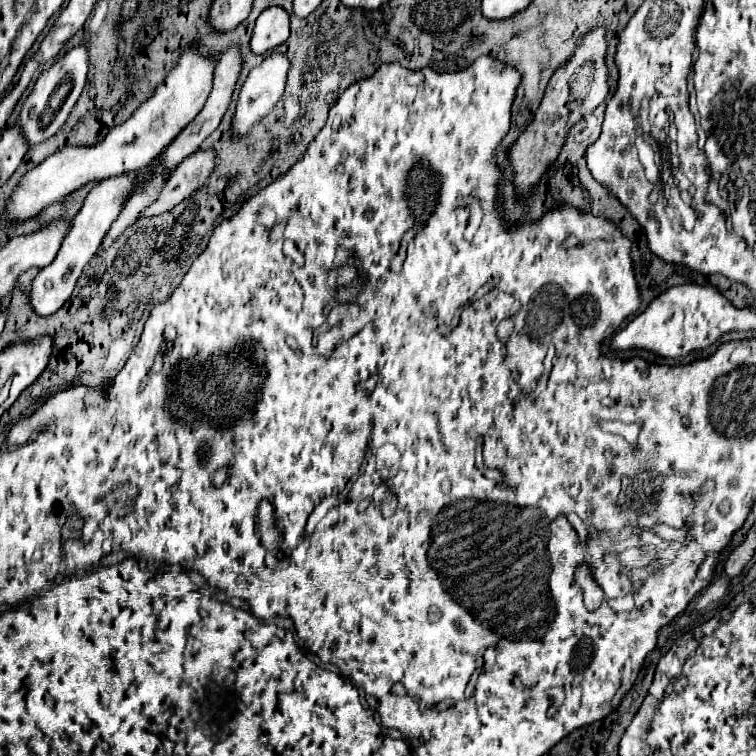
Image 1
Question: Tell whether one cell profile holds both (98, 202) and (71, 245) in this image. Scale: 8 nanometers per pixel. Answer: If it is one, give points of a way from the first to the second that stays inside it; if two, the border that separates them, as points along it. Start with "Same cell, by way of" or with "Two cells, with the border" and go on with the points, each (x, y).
Same cell, by way of (85, 223)

